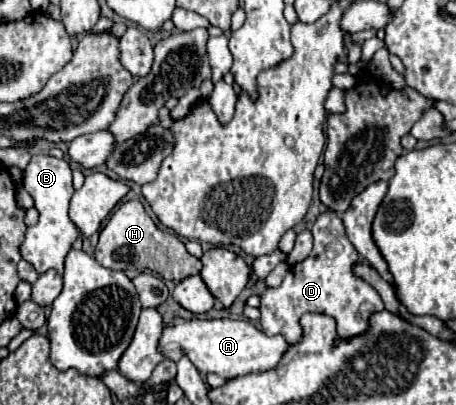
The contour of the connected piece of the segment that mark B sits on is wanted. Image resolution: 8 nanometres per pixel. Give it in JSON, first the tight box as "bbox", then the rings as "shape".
{"bbox":[21,156,81,274],"shape":[[[33,156],[31,162],[25,168],[23,174],[23,186],[35,200],[35,208],[39,210],[39,222],[33,228],[27,228],[25,240],[21,244],[21,256],[35,266],[39,274],[43,274],[49,268],[55,268],[57,272],[63,272],[63,262],[67,252],[71,250],[73,242],[81,238],[79,228],[69,218],[69,200],[73,194],[71,184],[71,168],[67,160],[55,158],[55,156]]]}

